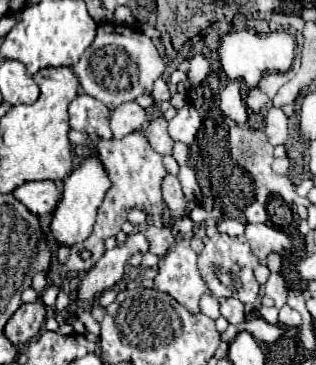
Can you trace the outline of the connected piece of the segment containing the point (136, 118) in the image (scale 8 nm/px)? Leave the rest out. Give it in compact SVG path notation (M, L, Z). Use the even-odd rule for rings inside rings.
M122 103L122 107L116 107L110 115L110 129L116 139L122 139L124 135L142 129L144 123L146 111L136 103Z

